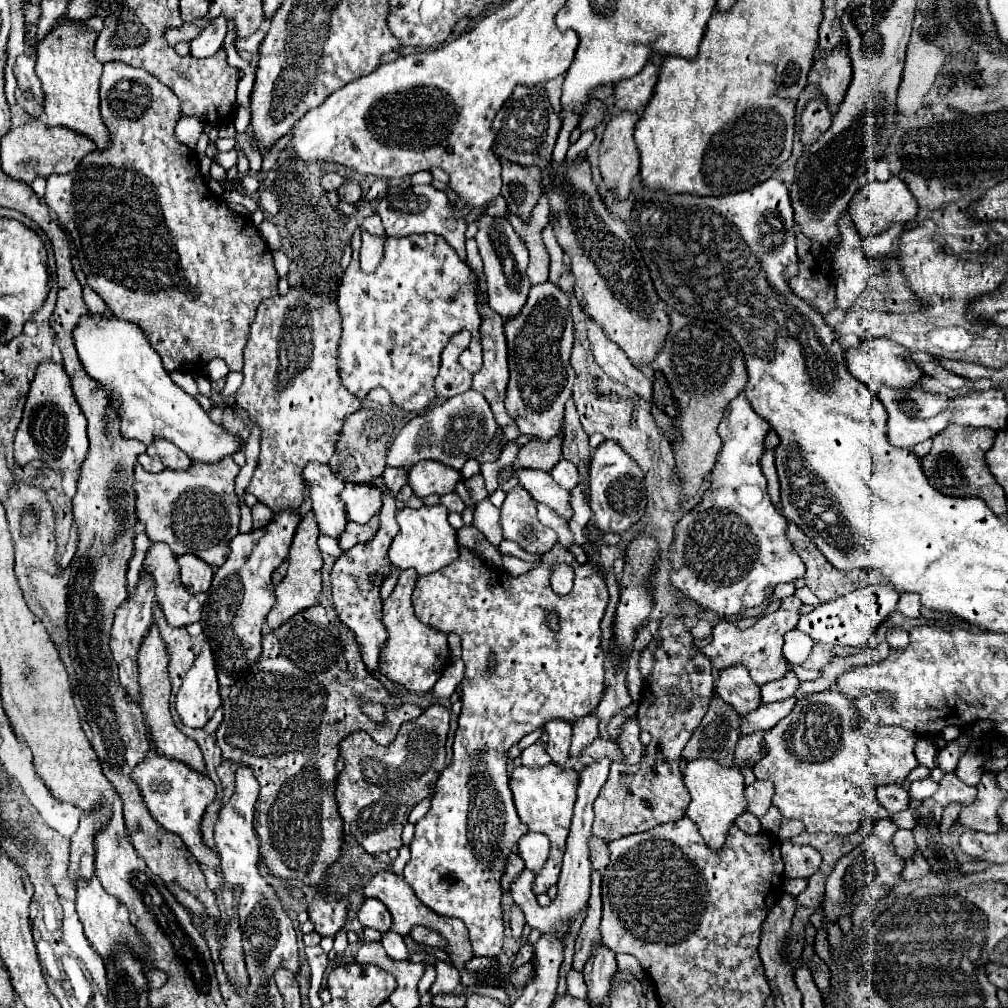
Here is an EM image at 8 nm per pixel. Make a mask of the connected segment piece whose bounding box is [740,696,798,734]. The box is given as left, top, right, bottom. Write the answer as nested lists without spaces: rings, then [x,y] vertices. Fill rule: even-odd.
[[[798,696],[780,700],[780,702],[772,702],[772,704],[762,704],[758,710],[740,718],[740,734],[752,734],[756,730],[768,730],[768,728],[776,726],[784,716],[790,714],[790,710],[794,708],[796,702],[798,702]]]

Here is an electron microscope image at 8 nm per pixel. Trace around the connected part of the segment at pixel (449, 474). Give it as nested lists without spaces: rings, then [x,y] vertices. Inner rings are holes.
[[[434,460],[418,462],[410,468],[410,486],[418,498],[430,494],[450,494],[456,484],[462,480],[460,470],[454,470],[446,464],[438,464]]]

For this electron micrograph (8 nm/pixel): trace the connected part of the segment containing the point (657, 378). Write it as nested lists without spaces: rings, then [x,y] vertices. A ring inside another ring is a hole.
[[[654,372],[654,388],[652,388],[652,396],[654,396],[654,404],[664,412],[668,414],[670,418],[676,418],[678,414],[678,408],[676,408],[676,402],[674,398],[670,396],[670,388],[666,384],[666,378],[662,376],[662,372]]]

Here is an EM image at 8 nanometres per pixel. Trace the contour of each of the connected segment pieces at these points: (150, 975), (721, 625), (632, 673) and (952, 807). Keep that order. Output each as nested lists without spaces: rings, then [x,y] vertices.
[[[146,968],[146,980],[148,980],[150,988],[160,988],[166,982],[166,974],[160,970],[148,970]]]
[[[796,596],[784,598],[782,606],[776,612],[758,618],[752,626],[748,626],[744,630],[736,628],[732,622],[718,622],[714,626],[712,640],[704,648],[700,648],[700,652],[710,658],[714,672],[720,672],[720,670],[724,670],[728,666],[734,666],[734,664],[742,664],[742,666],[748,668],[752,680],[760,686],[764,686],[772,680],[780,680],[788,672],[786,660],[782,656],[784,634],[796,626],[796,622],[800,618],[800,614],[798,614],[800,606],[802,606],[802,602]]]
[[[632,650],[630,652],[630,660],[628,660],[628,690],[630,690],[630,696],[634,702],[640,700],[642,696],[642,674],[640,674],[640,668],[638,668],[638,662],[640,662],[640,650]]]
[[[957,803],[950,804],[944,809],[940,831],[946,832],[950,826],[958,819],[959,813],[961,811],[961,806]]]

